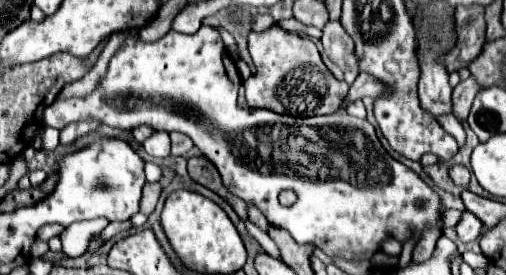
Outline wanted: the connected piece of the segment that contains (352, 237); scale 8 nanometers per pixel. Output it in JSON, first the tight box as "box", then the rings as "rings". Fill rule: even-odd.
{"box":[42,25,440,259],"rings":[[[204,25],[194,35],[168,31],[154,43],[142,43],[138,37],[134,37],[114,53],[106,77],[92,95],[86,99],[56,99],[44,109],[42,123],[46,127],[62,129],[72,121],[92,117],[110,127],[128,131],[138,125],[150,125],[152,129],[166,133],[180,131],[188,135],[194,145],[216,165],[222,175],[222,183],[230,193],[244,201],[256,203],[270,223],[288,229],[298,243],[316,245],[328,257],[342,255],[344,259],[370,259],[386,237],[406,241],[410,233],[420,237],[424,227],[440,223],[440,197],[414,171],[388,155],[378,141],[374,127],[366,119],[352,117],[344,111],[322,117],[290,117],[268,109],[240,109],[237,97],[242,83],[235,62],[224,49],[214,27]],[[268,123],[282,123],[284,143],[280,143],[280,137],[274,137],[272,145],[268,145]],[[284,189],[292,189],[298,195],[296,203],[290,207],[282,207],[278,201],[278,195]]]}

